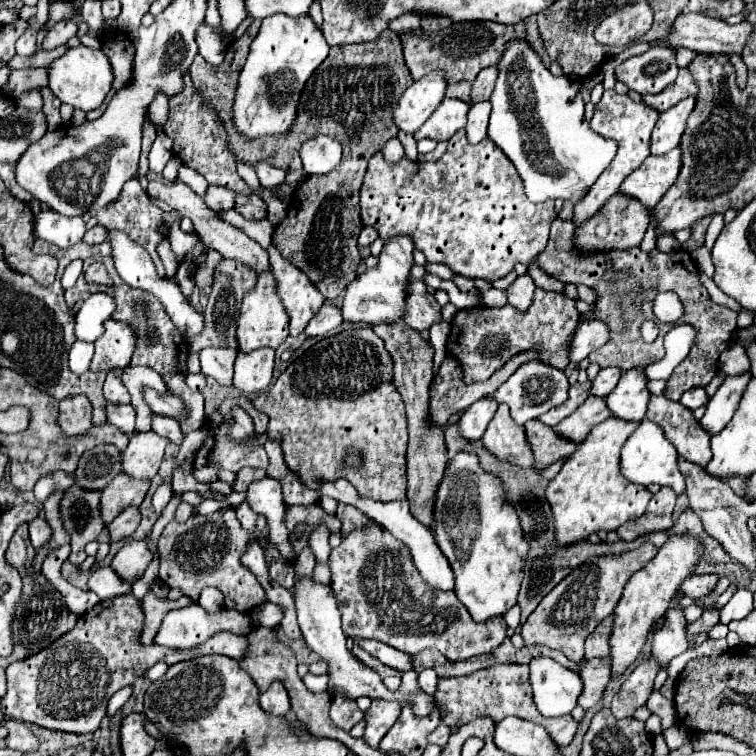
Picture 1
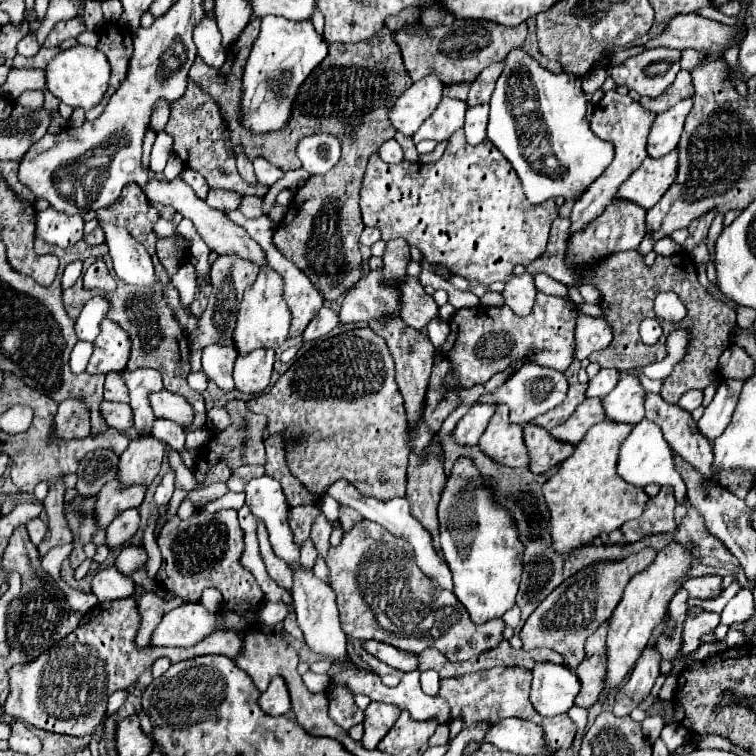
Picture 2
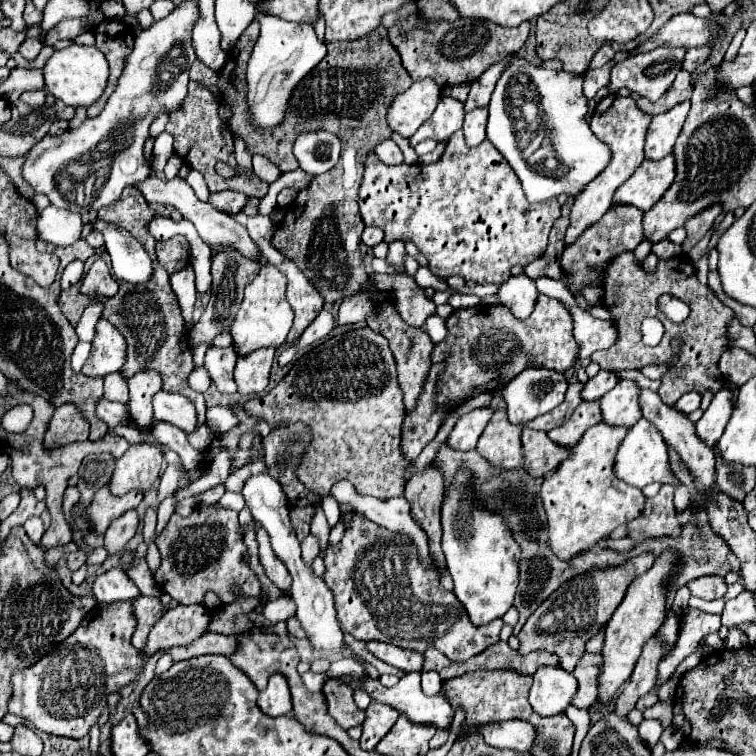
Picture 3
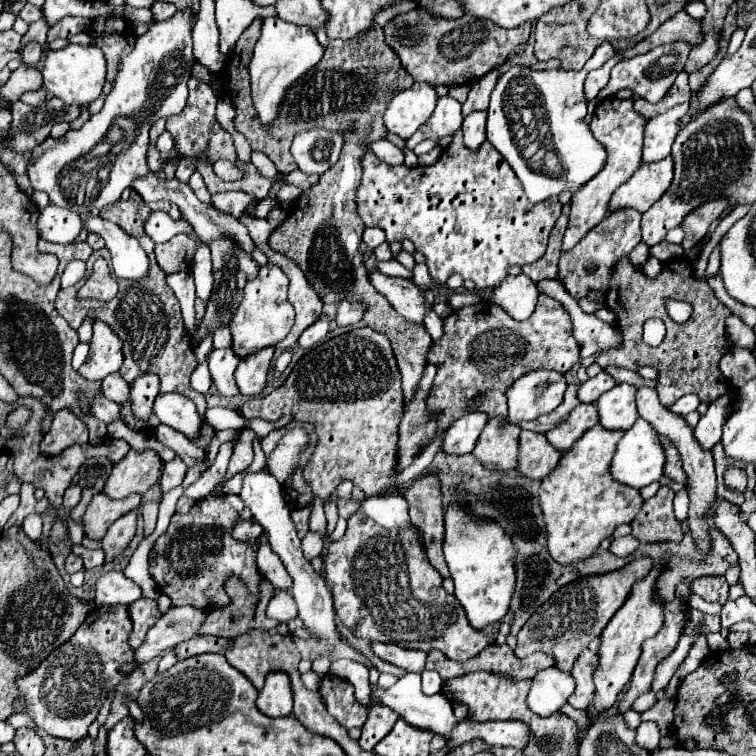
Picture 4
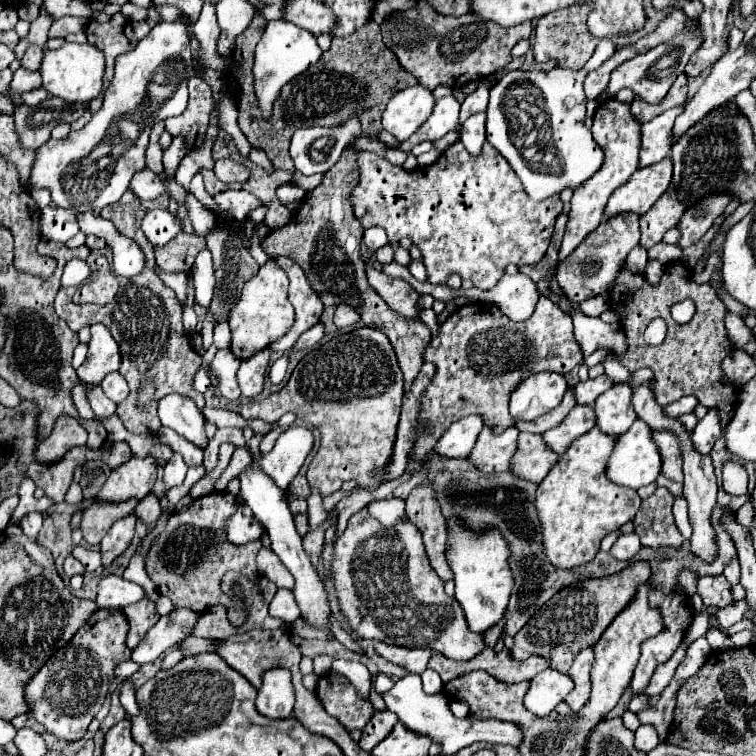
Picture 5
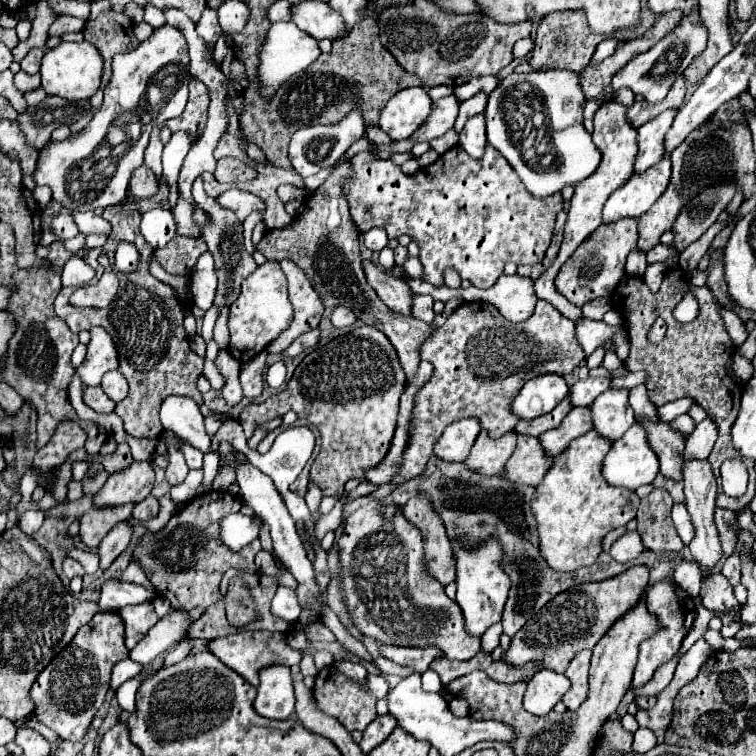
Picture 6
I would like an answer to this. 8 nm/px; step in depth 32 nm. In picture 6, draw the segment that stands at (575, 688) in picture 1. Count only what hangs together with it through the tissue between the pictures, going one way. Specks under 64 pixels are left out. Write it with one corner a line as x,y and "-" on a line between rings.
540,670
524,694
524,708
534,716
546,716
570,690
570,680
554,670

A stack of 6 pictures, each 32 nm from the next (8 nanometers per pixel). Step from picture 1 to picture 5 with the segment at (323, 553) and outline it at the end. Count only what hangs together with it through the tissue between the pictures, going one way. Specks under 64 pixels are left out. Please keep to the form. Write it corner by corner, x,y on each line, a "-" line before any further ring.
312,490
310,498
308,498
308,514
310,514
310,530
320,528
320,524
324,524
326,516
328,516
322,506
322,496
316,490

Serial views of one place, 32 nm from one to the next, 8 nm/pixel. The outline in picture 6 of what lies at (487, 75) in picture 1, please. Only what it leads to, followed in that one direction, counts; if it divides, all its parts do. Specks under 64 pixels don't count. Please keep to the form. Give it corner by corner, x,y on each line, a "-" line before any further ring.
478,92
476,96
464,100
464,102
460,104
460,114
458,114
458,120
456,120
456,128
454,128
454,130
460,132
462,126
464,126
464,122
466,122
470,116
484,112
484,110
486,110
486,100
488,100
488,94
484,94
484,92

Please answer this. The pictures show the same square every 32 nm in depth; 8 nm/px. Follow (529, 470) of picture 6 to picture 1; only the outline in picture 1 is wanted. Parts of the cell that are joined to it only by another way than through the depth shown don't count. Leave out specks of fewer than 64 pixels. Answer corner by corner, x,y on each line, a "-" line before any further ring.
530,420
524,428
528,432
528,440
532,444
538,468
546,468
558,458
570,456
576,450
576,442
560,438
560,434
556,434
552,426
546,426
540,420

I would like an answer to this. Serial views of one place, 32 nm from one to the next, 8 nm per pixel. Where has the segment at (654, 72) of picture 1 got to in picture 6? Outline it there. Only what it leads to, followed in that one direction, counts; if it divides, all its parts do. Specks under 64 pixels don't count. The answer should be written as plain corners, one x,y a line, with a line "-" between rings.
698,12
684,14
682,22
678,24
678,28
670,36
666,36
664,40
660,40
648,52
632,58
622,70
618,70
612,76
612,82
610,82
612,94
616,90
620,90
620,88
630,88
634,94
642,96
646,102
658,104
660,100
666,98
666,94
668,94
670,86
674,84
676,76
680,76
686,70
686,66
692,62
692,58
704,50
706,38
708,38
706,36
706,28
700,24

